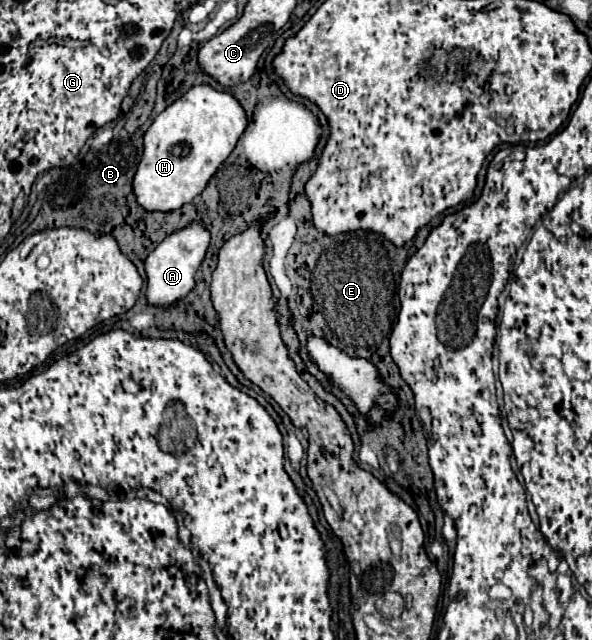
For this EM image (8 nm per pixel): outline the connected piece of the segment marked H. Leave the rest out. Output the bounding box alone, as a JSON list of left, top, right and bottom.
[133,85,247,211]

